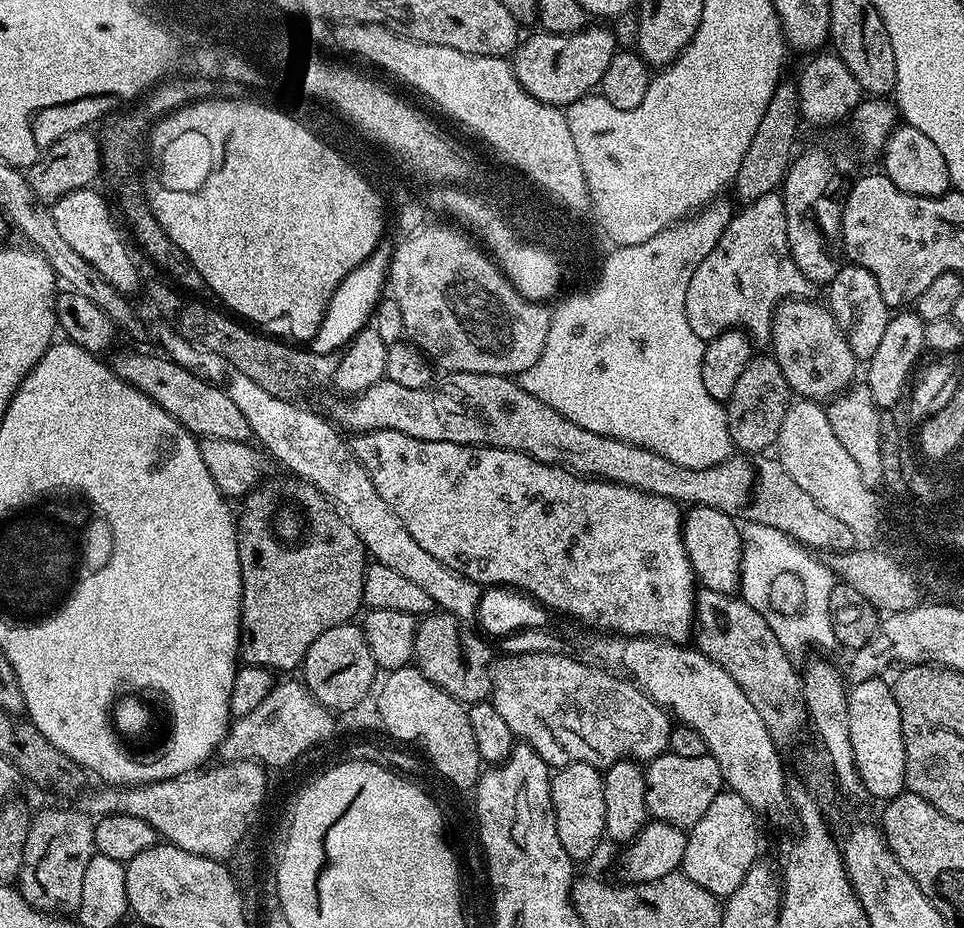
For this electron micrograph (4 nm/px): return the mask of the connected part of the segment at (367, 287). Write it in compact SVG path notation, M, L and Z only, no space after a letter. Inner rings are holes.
M382 238L366 261L355 267L339 283L338 289L331 296L326 314L323 316L322 326L314 338L309 341L309 349L314 353L332 353L343 349L363 329L371 319L377 302L382 298L387 285L389 266L392 264L395 243Z

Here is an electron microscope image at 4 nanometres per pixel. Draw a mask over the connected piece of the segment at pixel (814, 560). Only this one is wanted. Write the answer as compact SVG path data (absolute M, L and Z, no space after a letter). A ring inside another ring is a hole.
M745 523L740 528L740 545L739 595L766 618L766 626L774 630L774 638L788 655L799 658L807 648L833 647L836 639L830 618L830 590L834 583L831 567L774 526Z

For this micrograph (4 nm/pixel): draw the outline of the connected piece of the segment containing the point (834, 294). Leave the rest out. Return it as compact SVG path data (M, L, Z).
M845 263L832 279L832 283L827 285L826 292L828 292L826 307L838 322L850 350L855 354L857 361L869 361L881 343L882 334L885 333L890 317L888 303L882 298L874 274L870 274L870 270L857 264Z

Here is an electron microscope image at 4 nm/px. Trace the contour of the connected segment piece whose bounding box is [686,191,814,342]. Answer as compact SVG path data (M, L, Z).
M779 191L762 194L741 208L686 286L686 322L705 342L733 330L747 332L756 342L771 341L772 319L780 301L808 298L814 292L814 285L798 270L790 254L783 195Z

